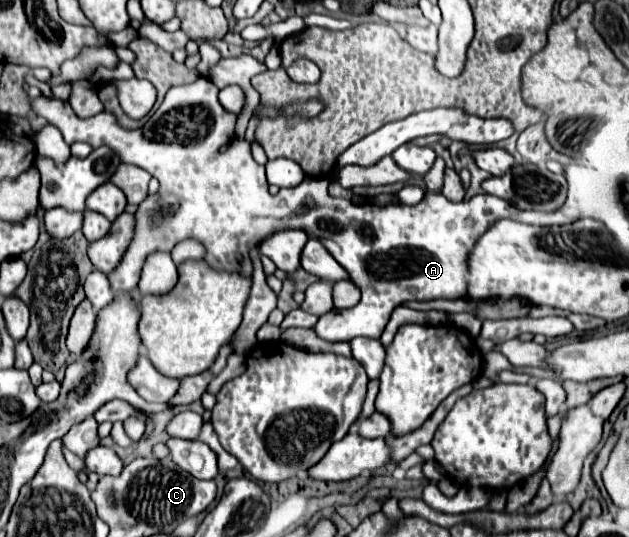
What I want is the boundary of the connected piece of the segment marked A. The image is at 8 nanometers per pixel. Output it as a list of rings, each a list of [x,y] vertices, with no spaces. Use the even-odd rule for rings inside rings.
[[[199,77],[197,83],[189,83],[183,87],[173,87],[167,91],[165,105],[157,109],[149,121],[139,127],[139,129],[123,129],[115,117],[107,111],[101,111],[99,115],[81,119],[75,115],[71,109],[69,101],[61,99],[49,99],[49,97],[35,97],[31,99],[31,107],[37,115],[45,117],[51,125],[55,125],[63,139],[71,145],[73,141],[85,141],[93,149],[107,145],[115,155],[119,155],[121,163],[133,163],[143,169],[147,169],[153,177],[159,179],[159,191],[153,197],[143,201],[143,211],[141,205],[135,211],[135,229],[133,229],[133,239],[123,253],[123,259],[119,265],[107,273],[109,283],[113,293],[125,293],[137,289],[139,277],[141,277],[141,267],[147,259],[147,255],[155,251],[171,251],[179,241],[183,239],[197,239],[205,247],[205,263],[213,267],[215,271],[231,271],[231,273],[241,273],[249,277],[249,265],[243,265],[243,259],[249,259],[251,247],[259,247],[267,237],[271,237],[277,231],[283,229],[303,229],[309,237],[315,237],[323,243],[323,247],[341,263],[347,271],[353,283],[361,289],[361,301],[357,307],[351,309],[347,319],[349,331],[345,329],[343,333],[335,329],[333,317],[341,317],[327,313],[319,317],[315,331],[319,337],[331,341],[351,341],[357,335],[363,337],[375,337],[379,339],[391,311],[401,305],[403,301],[433,301],[433,299],[463,299],[467,297],[467,279],[469,279],[469,253],[473,251],[477,239],[499,219],[513,219],[521,221],[527,225],[539,225],[539,227],[549,227],[549,225],[567,225],[583,217],[593,215],[593,175],[585,175],[585,165],[571,163],[565,167],[565,177],[569,181],[569,197],[565,205],[553,213],[535,213],[535,211],[521,211],[507,201],[495,197],[495,195],[475,195],[469,201],[453,203],[445,199],[443,195],[427,195],[419,205],[387,205],[387,207],[377,207],[377,205],[359,205],[349,199],[341,197],[331,197],[327,193],[329,179],[325,177],[305,177],[301,185],[293,189],[279,189],[277,195],[271,195],[267,189],[267,179],[265,179],[265,169],[263,165],[255,163],[251,157],[250,144],[238,139],[235,135],[237,116],[221,107],[217,99],[219,89],[205,77]],[[191,137],[205,137],[191,143]],[[151,203],[151,211],[145,211],[145,207]]]

